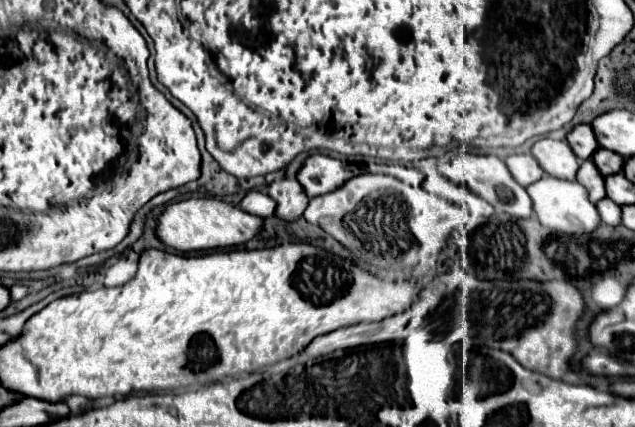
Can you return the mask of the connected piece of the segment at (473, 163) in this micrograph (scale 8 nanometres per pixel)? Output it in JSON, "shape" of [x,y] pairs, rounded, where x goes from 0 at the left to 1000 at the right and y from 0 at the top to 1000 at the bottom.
{"shape":[[[721,358],[712,377],[690,386],[690,400],[712,429],[731,433],[753,461],[765,466],[781,494],[797,494],[800,504],[809,504],[809,508],[835,508],[838,504],[838,471],[835,471],[828,443],[809,424],[809,415],[803,410],[794,377],[778,363]]]}

